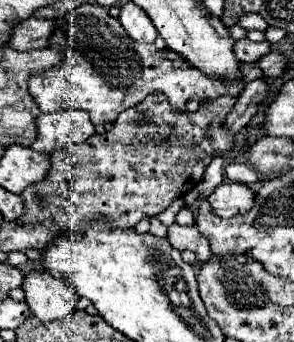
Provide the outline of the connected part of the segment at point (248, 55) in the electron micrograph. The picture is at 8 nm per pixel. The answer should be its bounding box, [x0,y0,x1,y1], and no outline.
[234,38,270,62]

